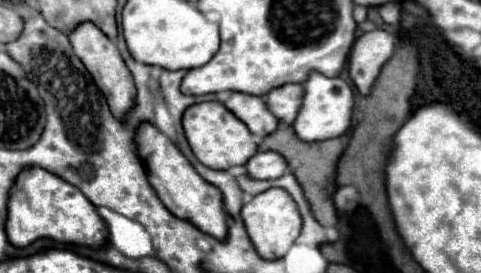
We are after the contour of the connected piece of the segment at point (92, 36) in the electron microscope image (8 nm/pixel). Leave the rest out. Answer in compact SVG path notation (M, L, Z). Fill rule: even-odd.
M85 22L85 24L77 26L69 34L69 40L71 40L71 46L73 46L77 58L85 64L85 68L93 76L97 88L103 92L103 96L105 96L105 100L109 104L109 110L113 112L113 116L117 116L117 120L123 122L123 118L133 110L133 100L135 100L137 90L135 90L133 76L131 76L129 68L125 66L117 46L91 22Z

